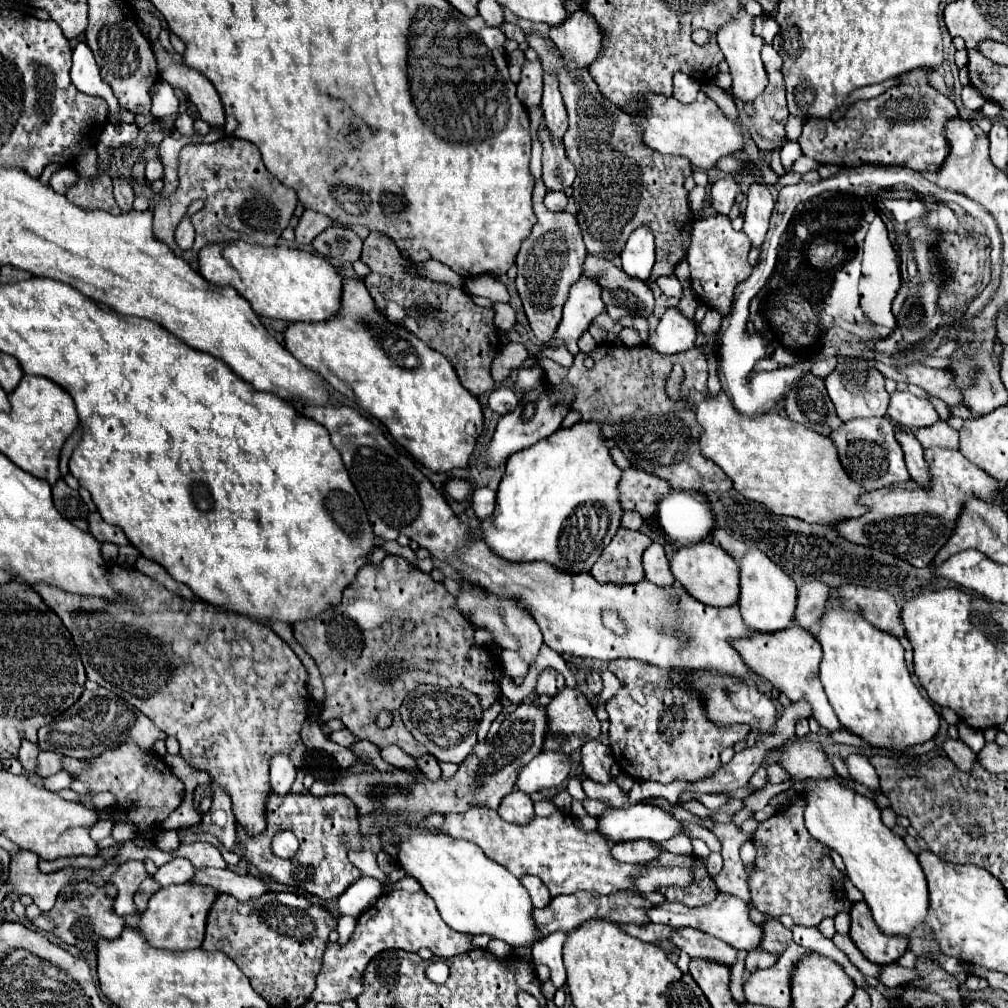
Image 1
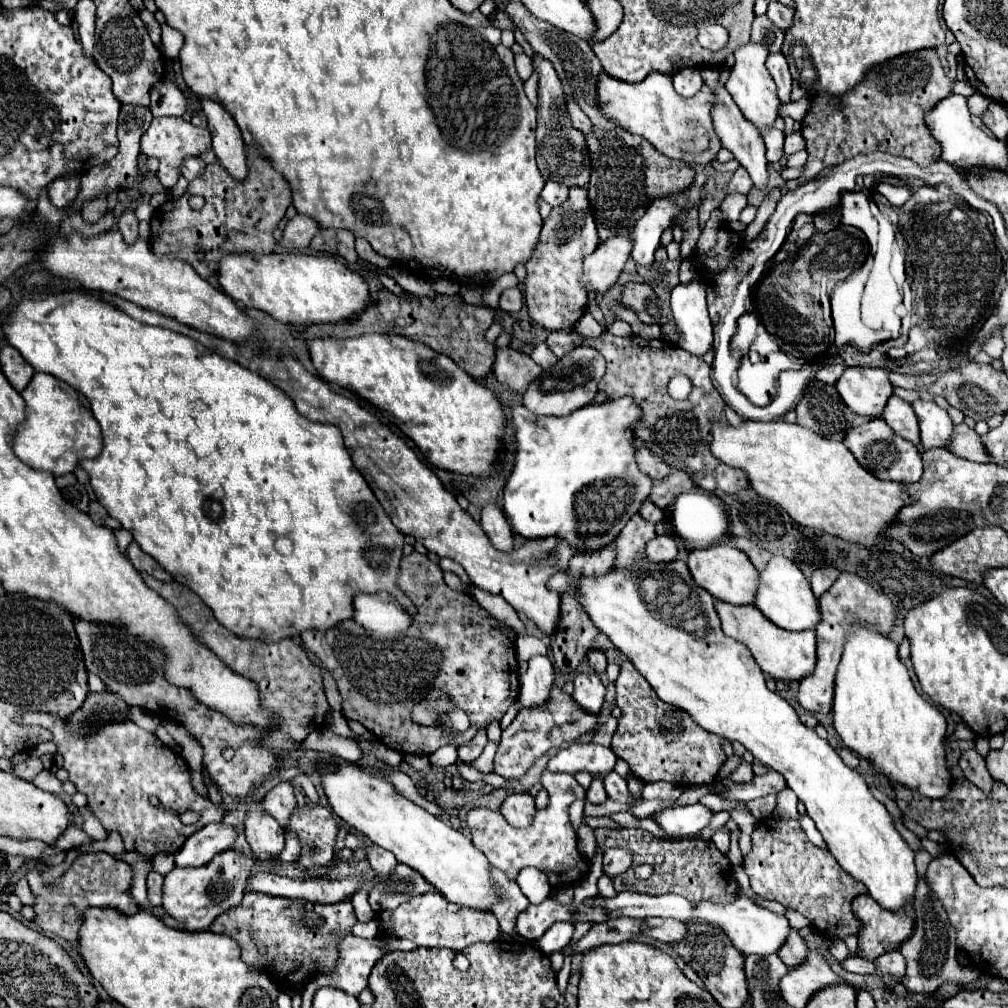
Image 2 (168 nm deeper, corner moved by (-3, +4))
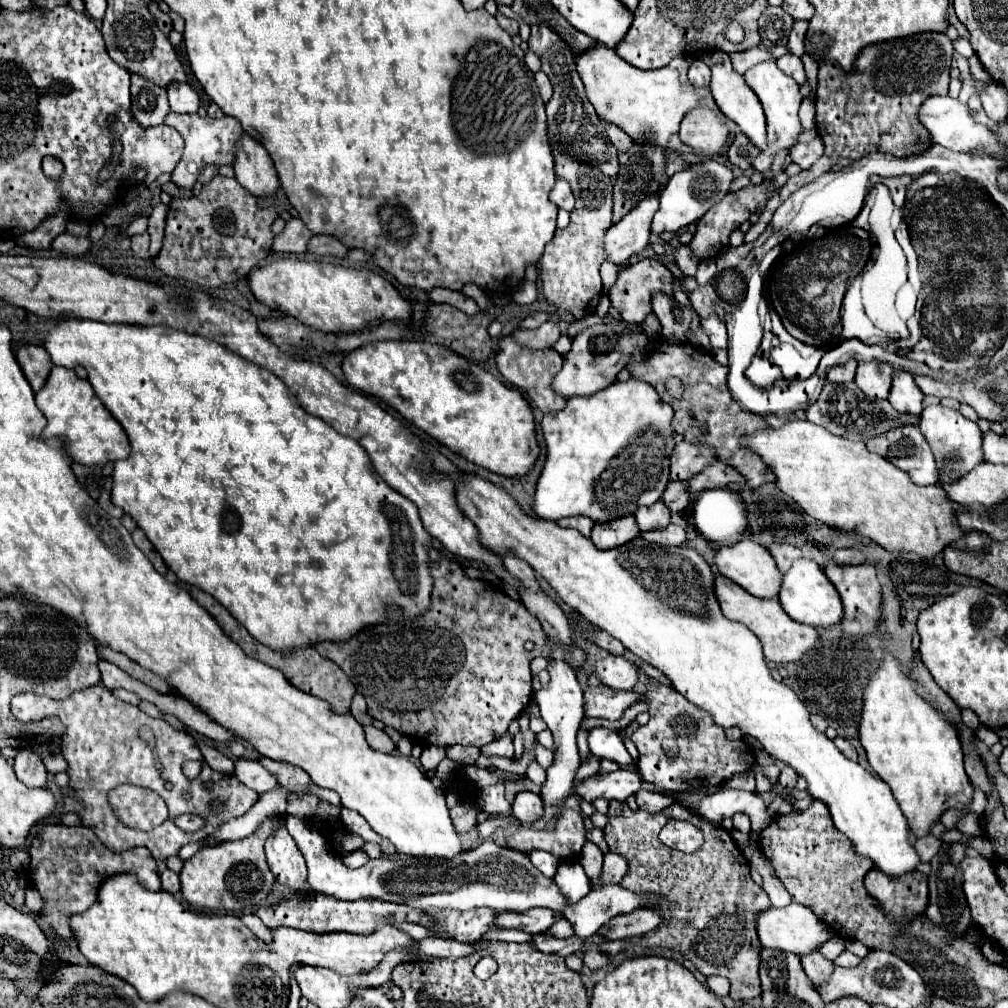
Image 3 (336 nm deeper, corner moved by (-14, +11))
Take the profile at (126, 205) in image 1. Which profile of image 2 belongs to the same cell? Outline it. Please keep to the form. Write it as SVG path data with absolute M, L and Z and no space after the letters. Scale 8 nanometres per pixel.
M124 211L124 215L118 221L118 231L122 233L126 243L134 243L138 237L138 219L134 211Z

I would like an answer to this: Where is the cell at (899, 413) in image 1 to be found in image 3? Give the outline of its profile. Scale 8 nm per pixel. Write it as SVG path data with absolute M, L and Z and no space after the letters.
M933 404L927 406L921 414L921 422L919 428L923 432L923 436L927 438L935 460L937 460L937 468L939 468L939 482L949 482L949 480L957 480L963 474L967 474L975 464L983 462L983 450L981 450L981 430L975 422L967 420L959 410L941 406L941 404Z

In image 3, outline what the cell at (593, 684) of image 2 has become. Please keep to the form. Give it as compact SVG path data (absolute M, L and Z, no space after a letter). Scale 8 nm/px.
M609 654L607 658L597 660L595 674L603 686L619 690L631 690L637 682L637 666L627 662L623 656Z

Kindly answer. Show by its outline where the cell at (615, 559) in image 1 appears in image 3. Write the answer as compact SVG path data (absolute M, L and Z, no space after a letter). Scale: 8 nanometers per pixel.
M659 500L659 502L655 502L655 506L641 506L635 512L635 522L641 532L657 530L657 528L665 528L671 524L669 514L671 514L669 508Z

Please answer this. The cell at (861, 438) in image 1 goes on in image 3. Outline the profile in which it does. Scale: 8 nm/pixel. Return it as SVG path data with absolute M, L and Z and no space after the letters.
M897 426L895 430L887 430L887 434L869 438L865 446L869 452L883 456L887 462L907 472L919 486L939 482L935 458L917 426Z

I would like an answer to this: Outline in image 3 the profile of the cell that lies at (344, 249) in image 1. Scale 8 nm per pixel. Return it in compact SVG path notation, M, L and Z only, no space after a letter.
M313 236L307 244L307 250L311 254L317 254L317 256L347 256L347 252L351 250L349 246L345 246L339 238L335 236Z

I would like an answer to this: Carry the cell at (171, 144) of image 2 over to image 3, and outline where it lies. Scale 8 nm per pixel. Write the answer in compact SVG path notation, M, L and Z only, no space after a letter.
M169 112L167 118L165 118L165 124L175 128L185 140L183 158L179 160L179 164L175 166L173 176L171 176L171 180L177 186L193 188L203 164L217 164L217 166L233 164L233 160L235 160L235 142L239 140L239 134L241 134L241 124L235 118L223 116L221 120L213 120L209 116L201 118L199 114L175 114L175 112Z

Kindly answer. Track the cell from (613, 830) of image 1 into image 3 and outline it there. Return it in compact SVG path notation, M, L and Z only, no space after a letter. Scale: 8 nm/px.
M721 788L715 794L705 796L697 806L691 806L691 812L715 824L721 824L725 818L731 818L735 812L745 812L751 818L751 830L753 830L753 820L761 826L761 830L771 822L767 814L767 806L759 798L759 794L745 790L731 790L731 788Z

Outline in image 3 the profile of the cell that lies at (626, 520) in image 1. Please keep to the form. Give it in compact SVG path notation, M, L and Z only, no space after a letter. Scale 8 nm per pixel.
M669 482L661 498L671 512L683 512L689 506L689 492L685 482Z

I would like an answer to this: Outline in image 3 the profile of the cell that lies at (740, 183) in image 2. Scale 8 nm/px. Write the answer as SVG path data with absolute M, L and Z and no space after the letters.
M765 60L765 62L759 62L757 66L753 66L751 70L747 70L745 74L745 82L747 86L755 92L755 96L759 98L763 110L765 110L765 116L767 116L767 140L769 140L769 148L765 152L761 152L753 162L751 166L757 170L757 172L767 172L771 168L771 162L773 162L773 156L777 150L783 150L783 148L791 148L795 144L795 138L797 134L801 132L801 122L799 122L799 104L801 104L801 94L799 94L799 86L795 80L787 78L775 64L775 60Z

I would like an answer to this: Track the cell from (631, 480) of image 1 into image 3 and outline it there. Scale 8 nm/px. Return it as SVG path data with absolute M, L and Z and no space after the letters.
M715 460L711 466L703 468L699 474L695 474L687 486L689 486L689 494L701 492L701 490L709 490L709 488L725 488L731 482L739 482L743 484L743 476L739 476L739 472L735 474L735 470L731 466L727 466L725 462Z

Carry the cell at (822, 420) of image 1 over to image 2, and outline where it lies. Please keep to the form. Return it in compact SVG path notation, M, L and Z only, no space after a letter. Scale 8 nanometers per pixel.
M816 379L806 387L806 393L796 407L796 415L798 425L808 427L814 433L832 441L842 441L852 427L872 419L854 413L842 401L834 385L824 385Z

